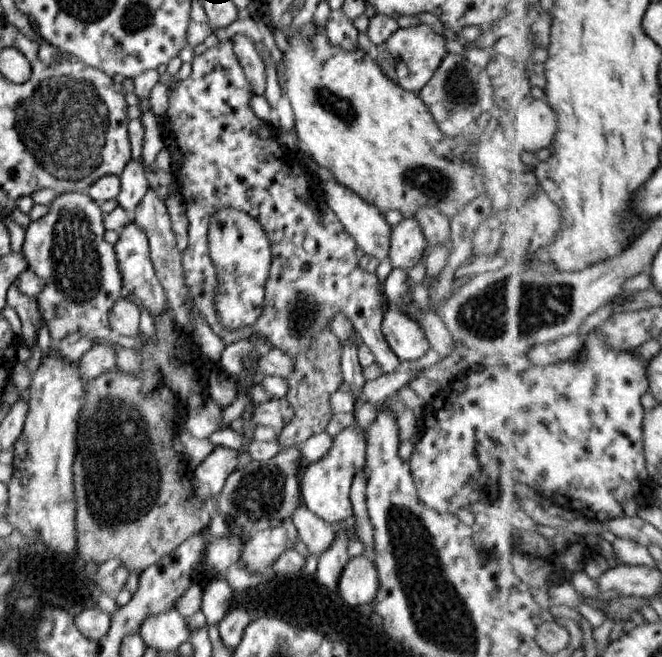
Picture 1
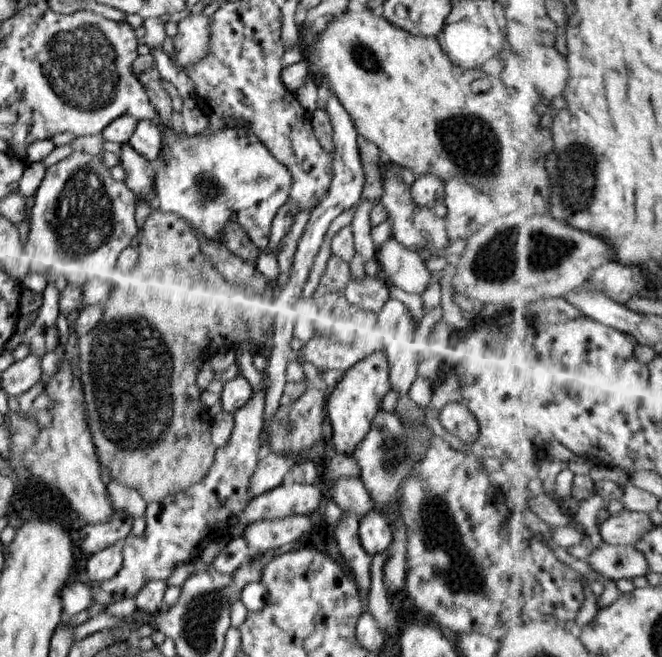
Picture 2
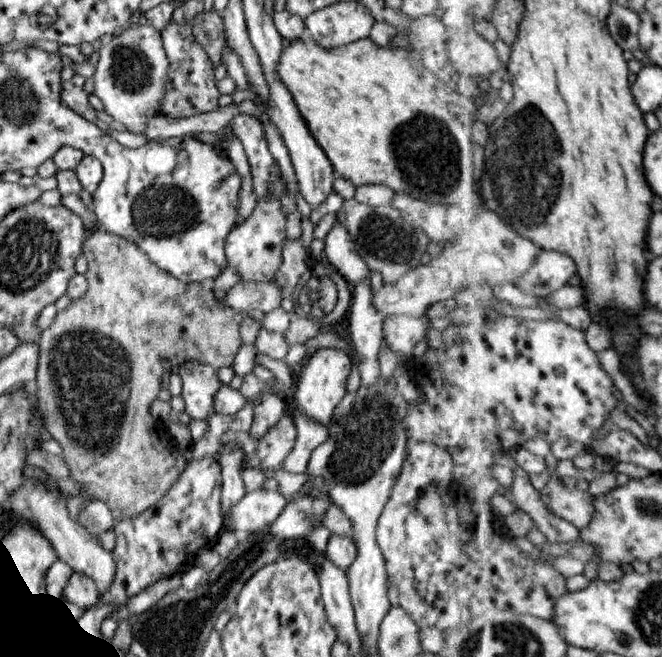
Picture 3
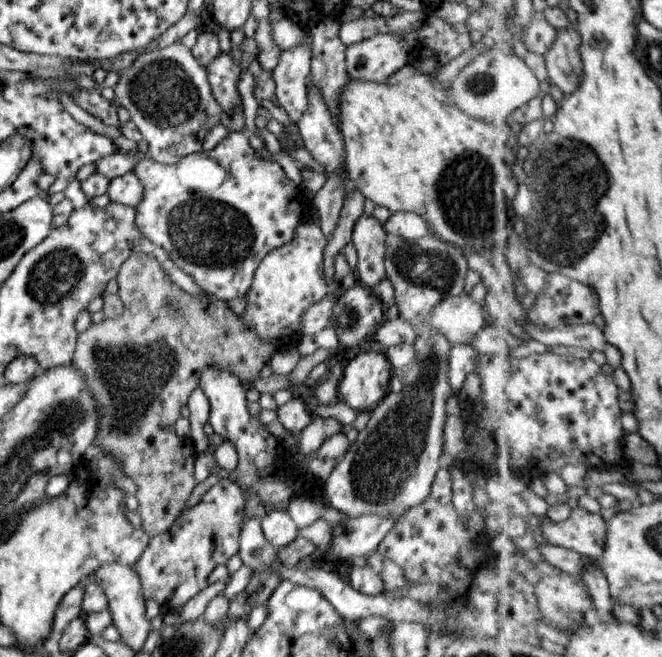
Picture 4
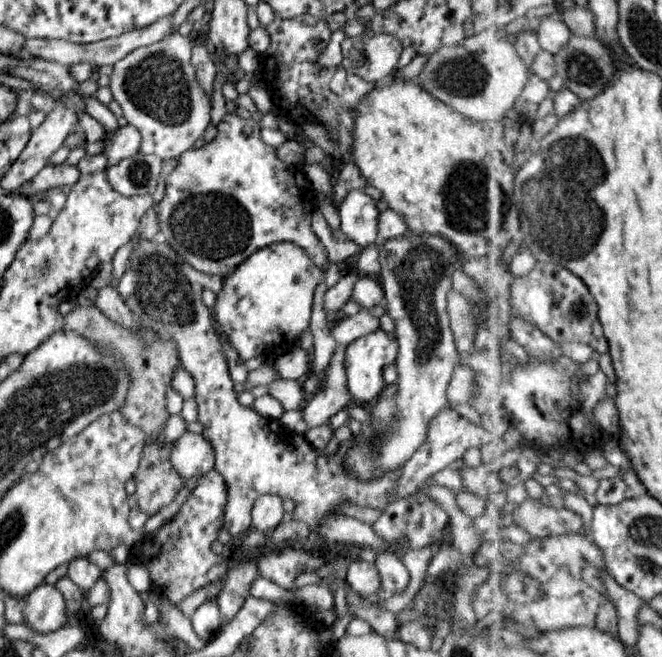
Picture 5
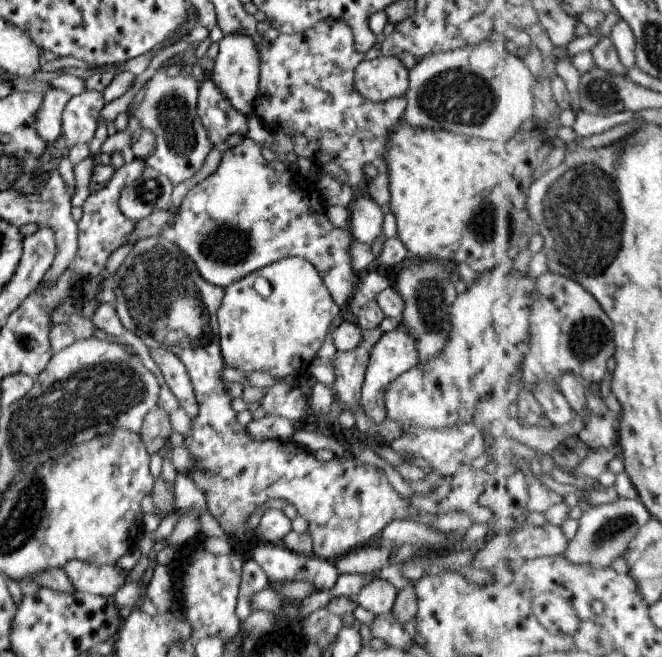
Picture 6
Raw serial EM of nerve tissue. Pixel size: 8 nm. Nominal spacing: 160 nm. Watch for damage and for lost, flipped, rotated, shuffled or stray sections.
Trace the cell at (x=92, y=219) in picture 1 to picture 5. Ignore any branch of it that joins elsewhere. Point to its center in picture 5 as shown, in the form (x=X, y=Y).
(x=96, y=221)

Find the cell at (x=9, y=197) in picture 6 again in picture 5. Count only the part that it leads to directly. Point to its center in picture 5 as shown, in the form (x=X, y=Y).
(x=51, y=176)

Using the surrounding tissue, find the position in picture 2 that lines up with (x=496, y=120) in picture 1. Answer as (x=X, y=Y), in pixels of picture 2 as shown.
(x=509, y=64)

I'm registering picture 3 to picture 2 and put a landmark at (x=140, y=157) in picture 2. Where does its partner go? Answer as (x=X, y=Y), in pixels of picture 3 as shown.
(x=81, y=183)

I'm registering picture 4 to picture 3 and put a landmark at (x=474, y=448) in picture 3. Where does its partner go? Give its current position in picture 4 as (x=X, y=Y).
(x=497, y=474)

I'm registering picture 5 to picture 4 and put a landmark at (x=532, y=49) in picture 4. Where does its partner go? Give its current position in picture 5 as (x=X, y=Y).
(x=527, y=38)

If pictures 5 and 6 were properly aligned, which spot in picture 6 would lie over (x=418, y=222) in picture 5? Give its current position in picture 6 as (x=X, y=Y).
(x=426, y=237)

